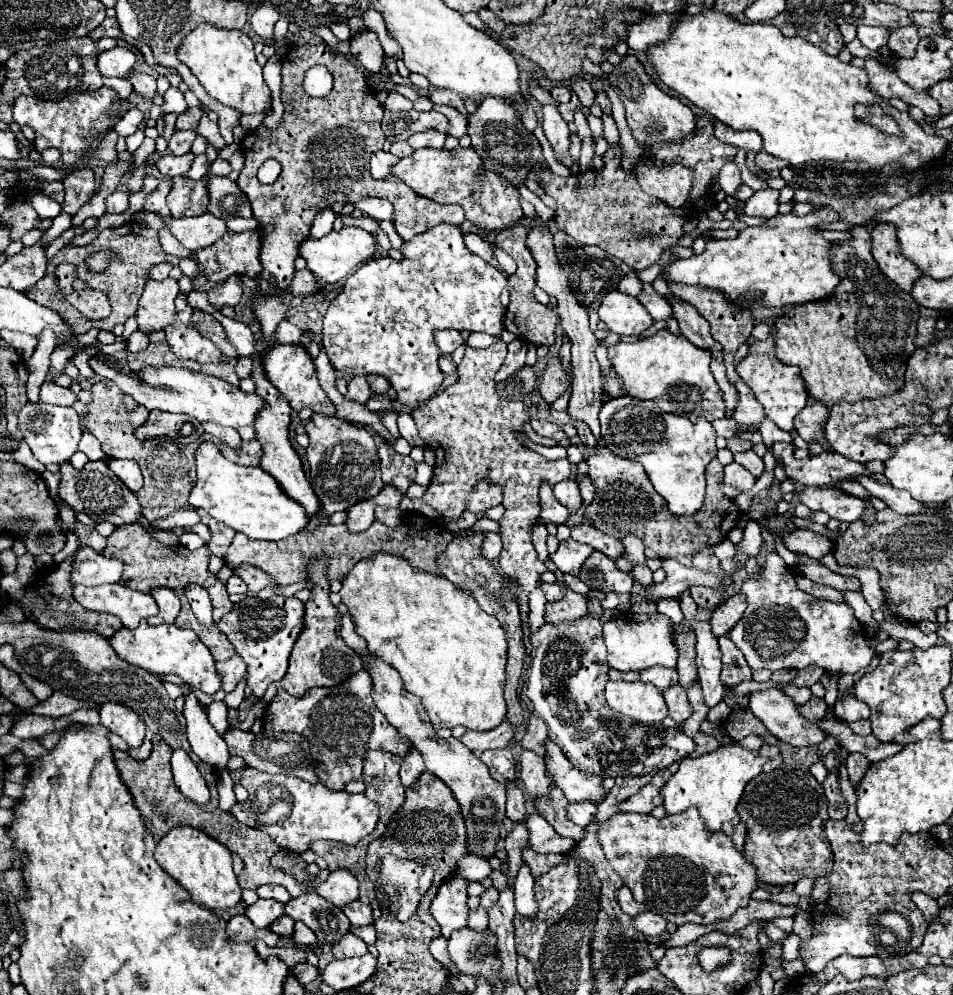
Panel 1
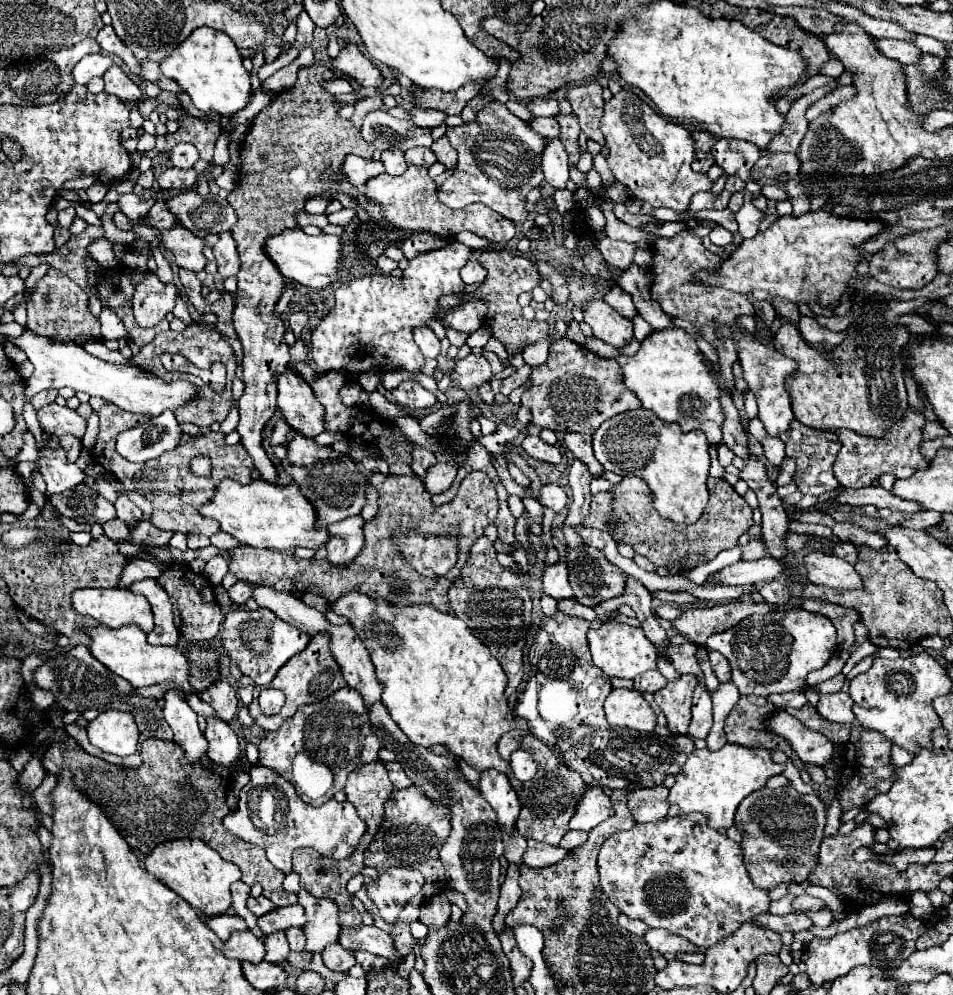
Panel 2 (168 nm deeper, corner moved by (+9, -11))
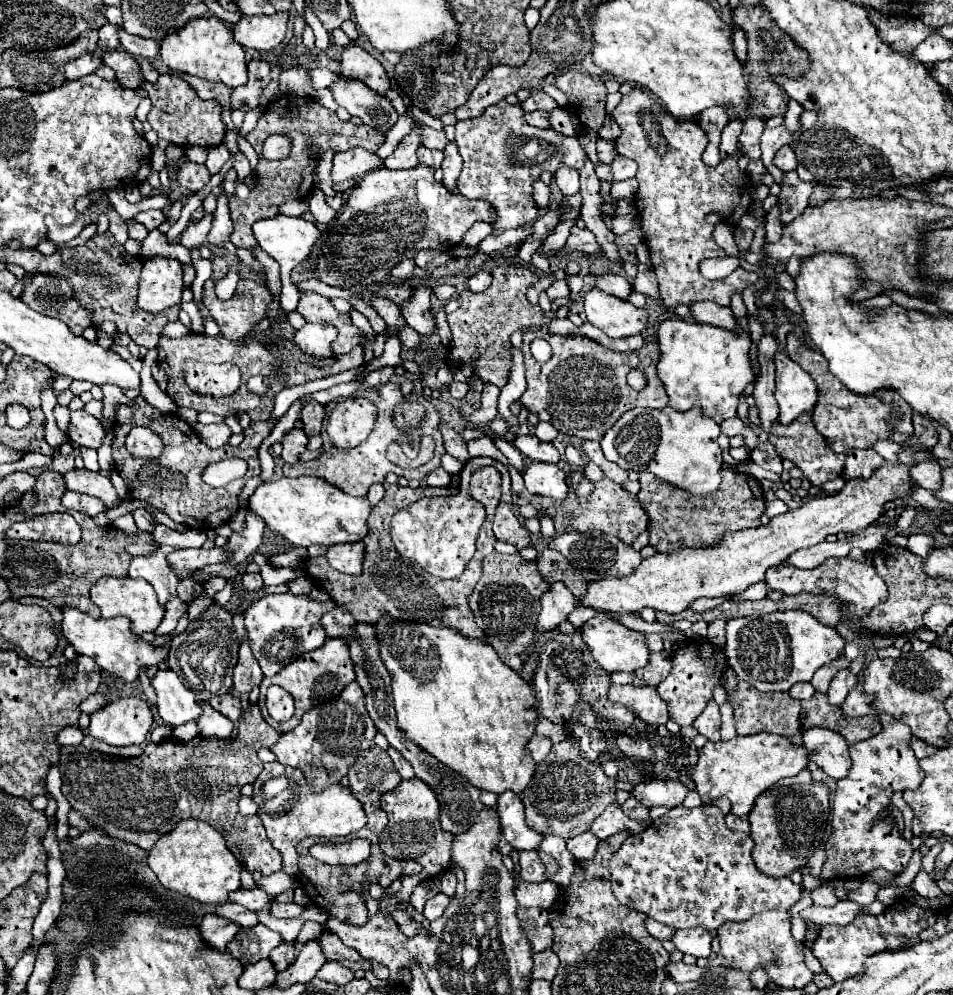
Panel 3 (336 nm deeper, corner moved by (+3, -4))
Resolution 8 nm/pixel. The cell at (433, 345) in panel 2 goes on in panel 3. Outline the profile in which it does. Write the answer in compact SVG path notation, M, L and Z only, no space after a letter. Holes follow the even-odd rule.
M420 284L412 290L412 296L400 304L400 312L410 328L414 328L420 336L430 336L434 332L434 318L430 314L430 288Z

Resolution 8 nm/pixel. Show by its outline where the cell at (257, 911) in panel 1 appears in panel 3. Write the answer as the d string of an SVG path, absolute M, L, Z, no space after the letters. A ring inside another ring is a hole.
M206 914L200 922L200 938L216 950L226 950L226 944L236 936L240 930L238 924L226 922L224 918L218 918L216 914Z

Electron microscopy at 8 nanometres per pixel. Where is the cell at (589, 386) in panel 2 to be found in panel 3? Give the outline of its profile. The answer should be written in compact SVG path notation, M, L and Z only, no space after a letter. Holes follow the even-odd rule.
M526 332L522 338L522 354L526 366L526 382L528 388L520 396L520 402L534 414L540 416L542 422L552 424L558 432L576 436L580 440L596 440L604 438L604 432L616 424L616 420L636 408L664 408L668 406L668 394L664 392L664 384L660 384L656 376L656 360L660 358L660 348L656 340L646 340L640 350L614 352L604 348L602 344L578 336L558 336L548 332ZM534 338L544 338L552 346L552 358L544 364L536 362L530 354L530 342ZM630 370L644 370L648 378L648 388L636 392L628 386L626 374Z

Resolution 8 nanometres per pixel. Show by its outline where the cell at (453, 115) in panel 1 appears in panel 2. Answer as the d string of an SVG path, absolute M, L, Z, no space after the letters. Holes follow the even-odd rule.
M442 135L440 139L436 139L436 141L432 143L432 147L430 147L430 149L434 149L434 153L436 153L438 161L440 161L440 163L444 163L446 167L454 167L454 165L456 165L458 155L456 155L454 147L450 145L450 141L446 139L446 135Z

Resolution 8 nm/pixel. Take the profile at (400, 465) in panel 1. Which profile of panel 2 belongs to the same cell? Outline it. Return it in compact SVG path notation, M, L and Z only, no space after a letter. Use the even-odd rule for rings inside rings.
M472 471L466 475L466 479L460 483L458 495L442 505L442 507L432 507L430 503L430 493L424 489L422 481L416 477L408 475L382 475L382 473L370 473L368 483L378 489L380 499L380 515L368 521L368 539L354 559L354 563L348 563L346 567L334 567L330 565L328 559L298 559L288 553L280 551L270 551L270 549L254 549L254 547L234 547L228 549L230 559L228 567L238 581L246 583L264 583L276 591L300 591L300 593L316 593L324 595L330 603L342 597L348 591L360 591L368 593L372 597L382 597L390 603L396 605L410 605L410 603L430 603L440 611L450 611L448 607L448 597L446 591L450 583L458 577L462 565L468 559L470 545L478 535L484 533L484 527L496 519L498 513L498 497L494 491L492 481L488 479L486 473ZM418 529L422 533L430 535L444 535L446 531L460 531L458 535L458 561L454 569L446 577L438 579L426 579L424 575L418 575L406 563L404 555L398 551L398 545L394 543L392 533L396 531L410 531Z

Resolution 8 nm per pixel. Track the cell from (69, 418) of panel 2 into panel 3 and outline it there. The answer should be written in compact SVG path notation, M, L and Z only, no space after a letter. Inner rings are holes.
M76 410L76 412L72 412L68 436L70 436L70 440L74 440L80 446L100 448L100 444L104 440L104 428L98 418L90 416L84 410Z

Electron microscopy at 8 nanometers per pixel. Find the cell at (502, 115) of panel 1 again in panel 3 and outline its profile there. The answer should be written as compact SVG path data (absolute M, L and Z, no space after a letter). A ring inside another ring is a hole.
M506 100L486 108L478 118L458 120L456 124L456 144L464 160L462 174L458 178L458 192L464 198L476 198L490 202L498 212L496 232L504 228L526 226L538 216L532 198L532 182L540 178L540 170L556 172L562 164L580 170L588 160L578 136L556 136L552 128L540 130L524 122L524 110Z

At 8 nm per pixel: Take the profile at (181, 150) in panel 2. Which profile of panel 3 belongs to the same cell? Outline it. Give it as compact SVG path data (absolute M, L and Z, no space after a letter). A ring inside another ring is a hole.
M188 146L188 148L186 148L186 158L188 158L190 162L204 164L204 162L206 162L206 156L208 156L208 150L202 148L202 146Z

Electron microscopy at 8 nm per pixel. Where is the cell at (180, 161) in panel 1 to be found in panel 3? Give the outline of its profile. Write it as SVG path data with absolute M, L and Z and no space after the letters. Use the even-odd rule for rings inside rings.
M190 160L180 164L178 184L190 192L198 192L200 188L204 188L210 178L212 178L212 174L208 172L208 168L204 164L194 164Z

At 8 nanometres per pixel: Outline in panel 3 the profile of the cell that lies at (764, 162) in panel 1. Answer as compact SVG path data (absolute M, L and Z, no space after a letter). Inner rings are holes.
M788 145L783 146L782 150L778 150L773 159L773 163L782 172L788 172L788 170L792 170L792 168L796 168L798 165L797 158L794 156L794 150Z

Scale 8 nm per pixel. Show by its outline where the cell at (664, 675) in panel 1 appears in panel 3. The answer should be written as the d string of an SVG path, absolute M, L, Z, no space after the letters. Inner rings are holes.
M652 652L650 660L644 668L640 668L636 674L644 680L644 684L658 686L670 672L670 658L664 652Z

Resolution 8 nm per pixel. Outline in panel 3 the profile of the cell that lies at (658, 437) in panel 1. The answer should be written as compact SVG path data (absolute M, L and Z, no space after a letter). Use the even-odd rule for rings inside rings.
M670 406L662 410L634 408L620 416L600 444L604 456L622 470L648 470L690 494L708 494L720 486L722 450L716 442L718 436L720 426L704 416L700 408L688 412L676 412Z

